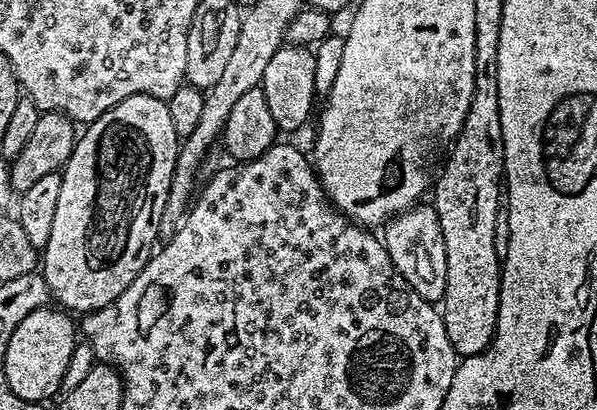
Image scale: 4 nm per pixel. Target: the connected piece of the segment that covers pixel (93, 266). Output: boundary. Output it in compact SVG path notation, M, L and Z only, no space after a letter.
M145 94L125 98L125 102L113 106L82 129L73 154L61 169L63 181L53 218L53 234L49 234L47 247L41 252L41 275L52 297L59 299L64 309L86 314L104 308L143 272L159 240L159 223L163 221L180 143L180 136L173 130L173 118L169 118L167 101Z

